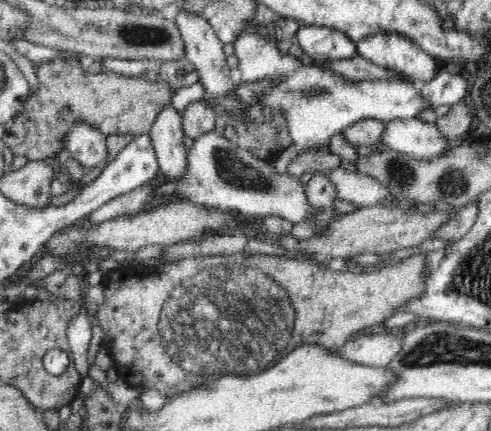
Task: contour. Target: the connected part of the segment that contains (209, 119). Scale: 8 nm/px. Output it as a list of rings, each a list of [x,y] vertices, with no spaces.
[[[206,99],[194,102],[182,114],[183,133],[193,141],[214,131],[214,121],[218,110],[207,105]]]

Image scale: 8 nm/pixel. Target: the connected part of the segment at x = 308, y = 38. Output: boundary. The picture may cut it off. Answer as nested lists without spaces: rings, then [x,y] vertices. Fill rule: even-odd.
[[[308,25],[299,27],[296,32],[299,45],[305,58],[317,61],[349,59],[357,54],[357,46],[341,30],[332,27]]]

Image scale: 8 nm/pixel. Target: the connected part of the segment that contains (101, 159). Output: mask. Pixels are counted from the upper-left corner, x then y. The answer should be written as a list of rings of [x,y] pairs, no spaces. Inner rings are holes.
[[[75,121],[66,134],[68,152],[82,166],[105,167],[108,164],[106,137],[88,121]]]

